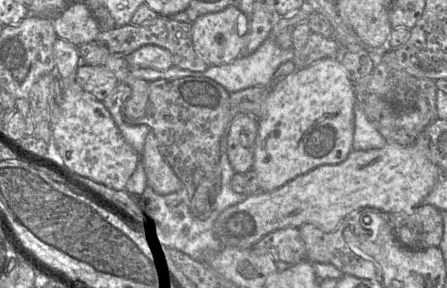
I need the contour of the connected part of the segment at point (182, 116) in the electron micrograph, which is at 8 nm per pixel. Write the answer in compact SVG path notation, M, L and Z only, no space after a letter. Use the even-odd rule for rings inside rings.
M182 77L174 80L158 79L149 82L149 97L145 115L141 118L130 120L127 119L127 117L123 114L123 119L126 122L135 125L147 125L154 133L155 137L157 138L159 150L162 156L174 170L175 174L179 177L183 184L183 187L186 188L188 196L190 198L190 212L192 216L198 220L205 220L210 216L210 214L214 210L216 197L221 189L220 140L231 123L229 95L230 93L224 87L206 77Z

